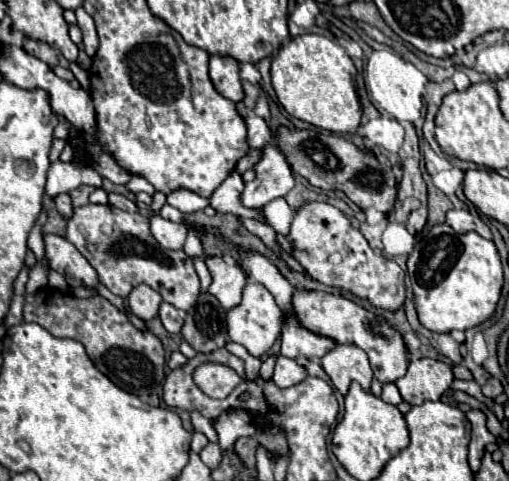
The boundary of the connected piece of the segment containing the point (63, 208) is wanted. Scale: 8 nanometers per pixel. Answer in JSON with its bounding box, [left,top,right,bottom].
[55,194,73,220]

